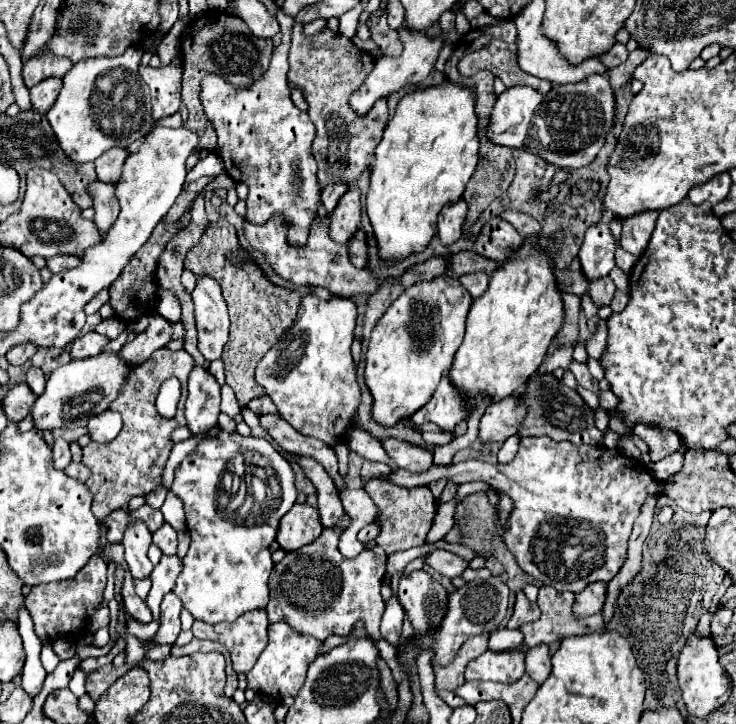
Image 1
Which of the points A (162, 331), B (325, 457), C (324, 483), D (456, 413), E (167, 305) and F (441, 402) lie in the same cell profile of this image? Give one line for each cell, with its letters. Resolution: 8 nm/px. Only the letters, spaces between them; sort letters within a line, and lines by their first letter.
A
B
C
D F
E

